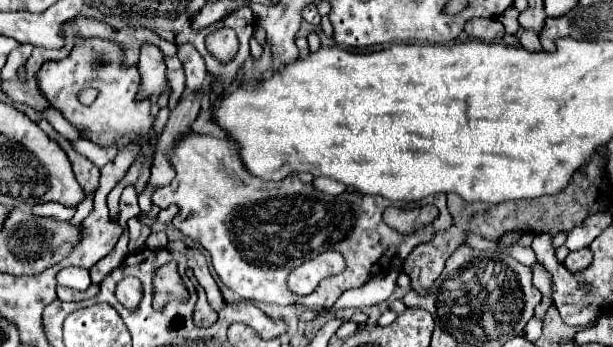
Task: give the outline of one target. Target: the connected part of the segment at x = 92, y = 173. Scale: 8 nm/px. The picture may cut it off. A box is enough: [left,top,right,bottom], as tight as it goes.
[39,121,99,195]

